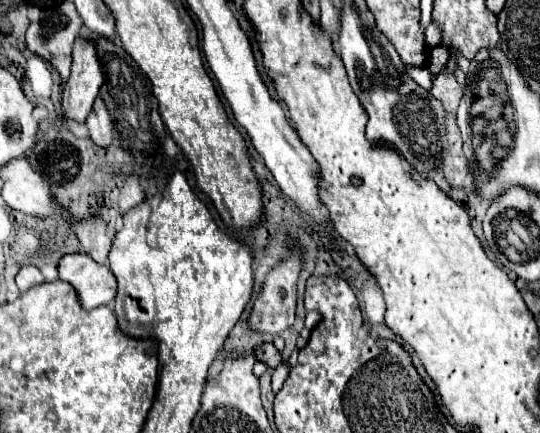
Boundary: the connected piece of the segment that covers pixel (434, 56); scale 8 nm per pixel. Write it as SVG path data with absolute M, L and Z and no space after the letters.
M430 48L428 58L426 58L426 68L432 74L438 74L440 68L444 68L444 60L448 60L448 50L446 48Z

